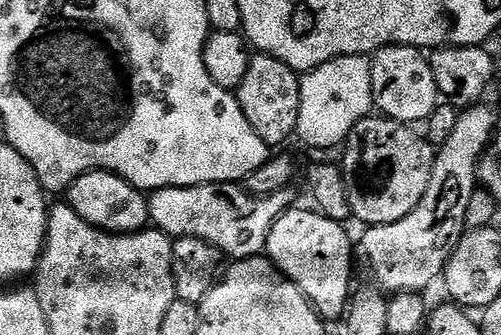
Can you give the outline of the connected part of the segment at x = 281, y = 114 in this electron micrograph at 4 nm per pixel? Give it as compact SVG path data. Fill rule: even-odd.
M260 52L251 58L249 69L239 84L237 96L241 111L245 111L245 119L249 119L249 127L257 131L257 135L268 147L283 145L290 137L296 136L297 115L301 105L300 80L300 74L281 63L281 59L273 59L267 53Z

